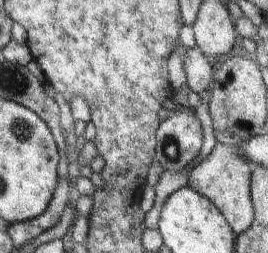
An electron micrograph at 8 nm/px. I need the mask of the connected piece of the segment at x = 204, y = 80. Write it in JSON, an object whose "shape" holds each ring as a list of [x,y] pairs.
{"shape":[[[196,47],[188,49],[184,55],[184,69],[188,87],[194,93],[202,94],[208,90],[214,81],[215,69],[210,66],[206,56]]]}

